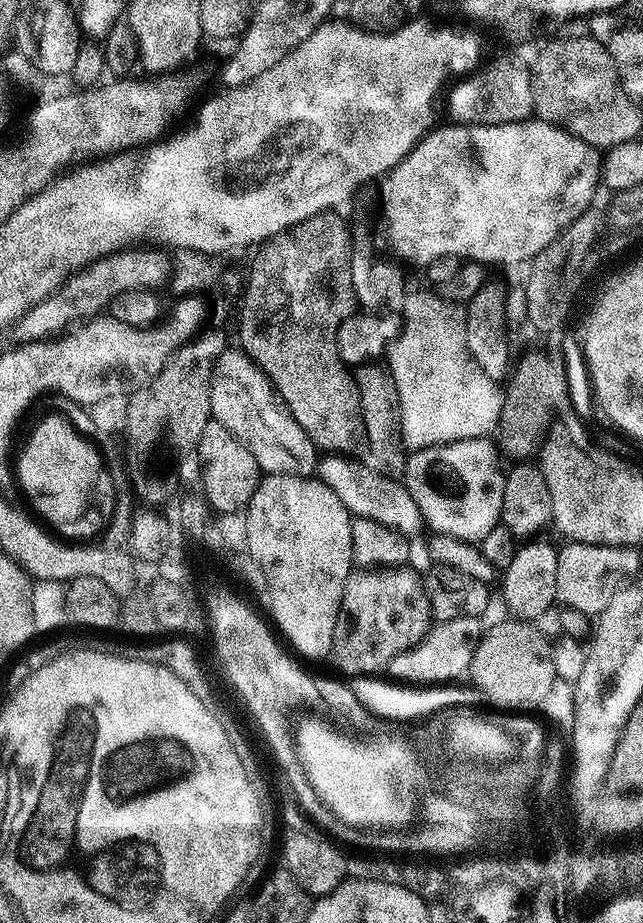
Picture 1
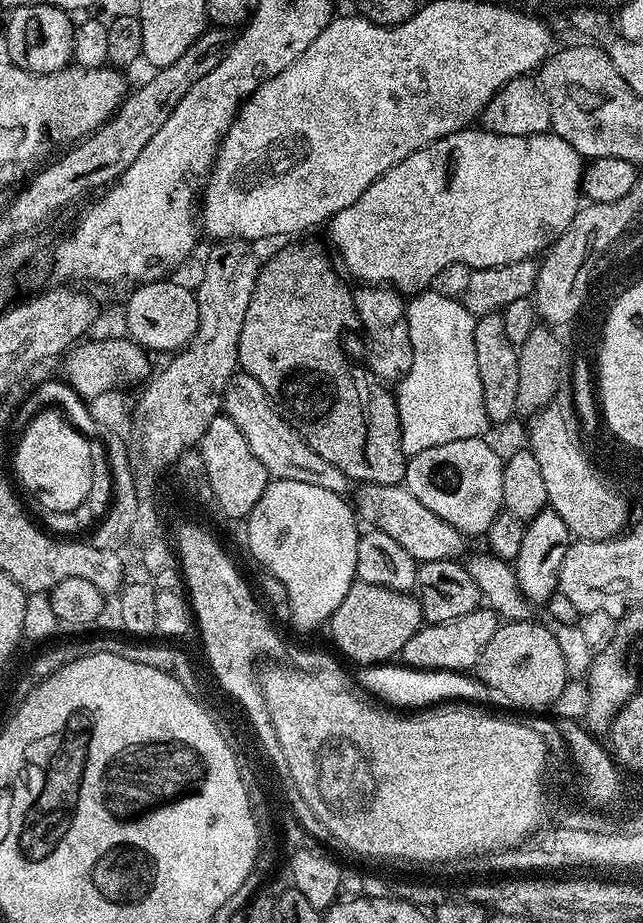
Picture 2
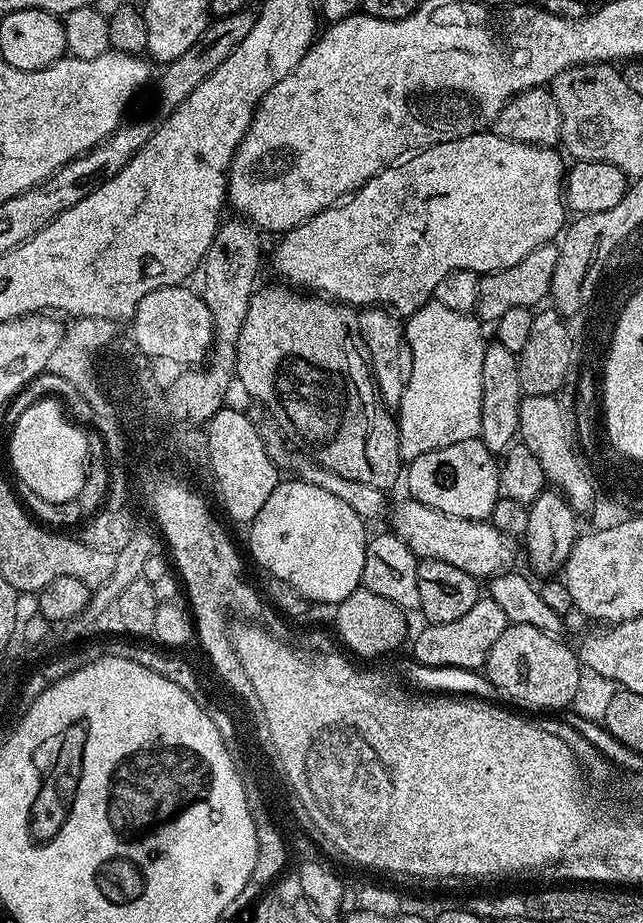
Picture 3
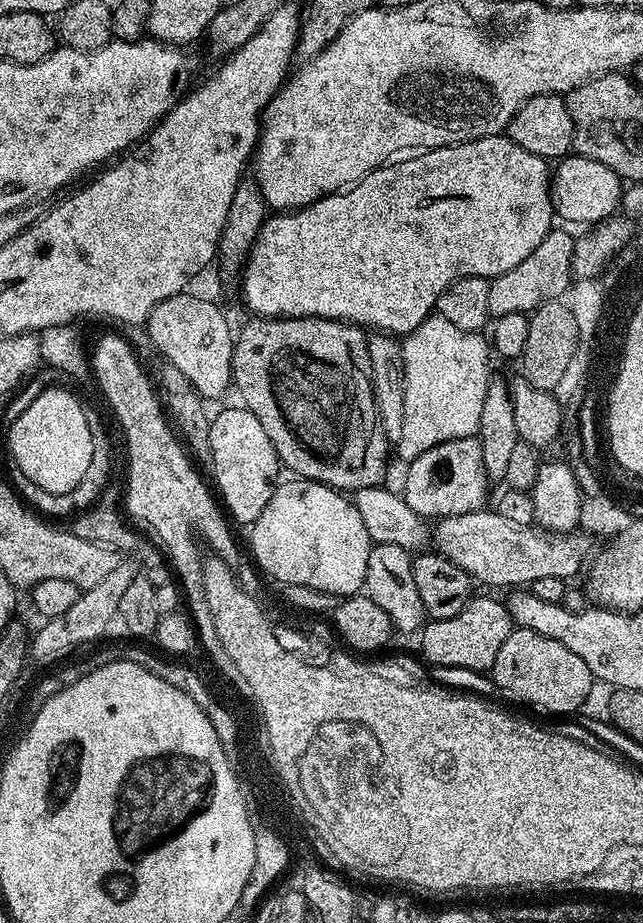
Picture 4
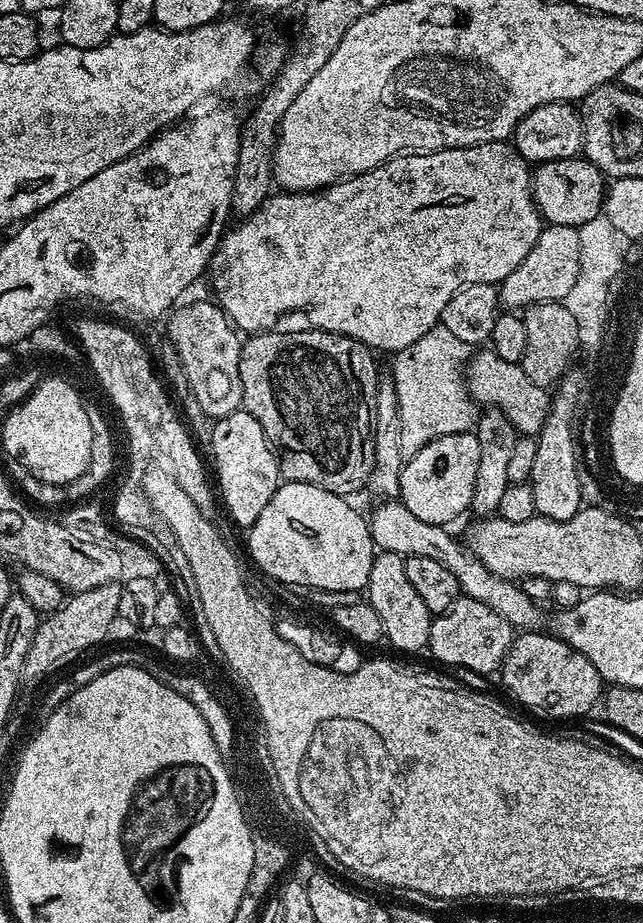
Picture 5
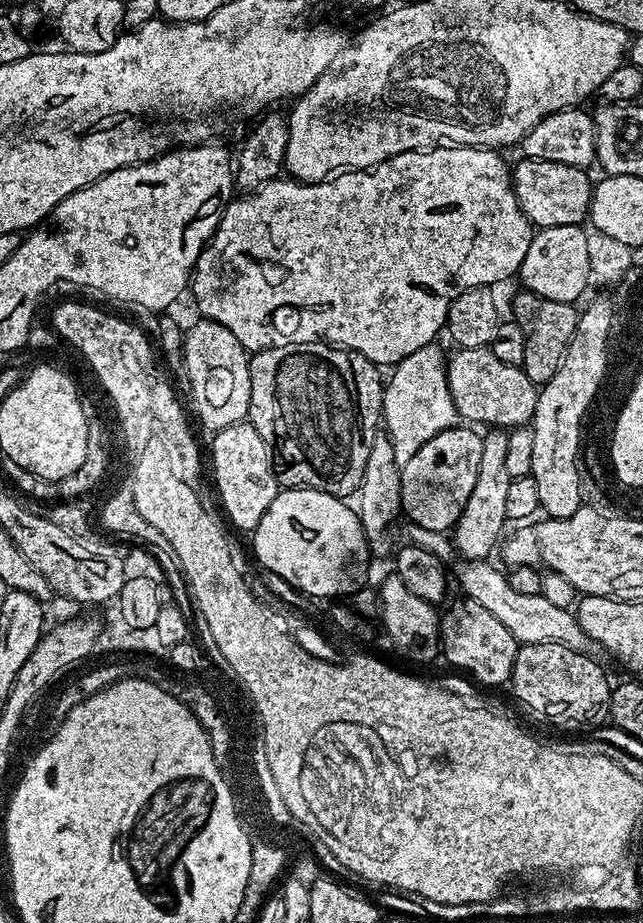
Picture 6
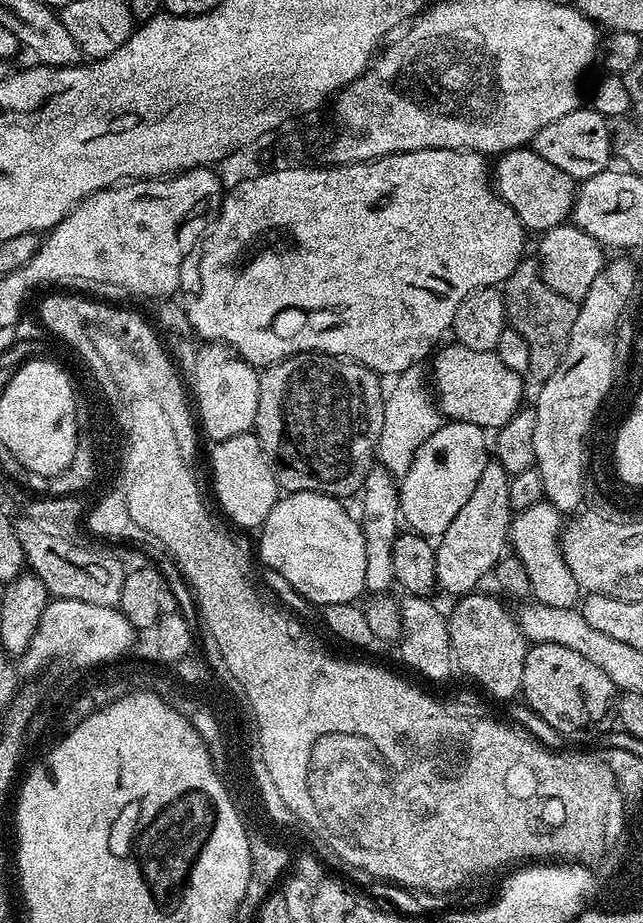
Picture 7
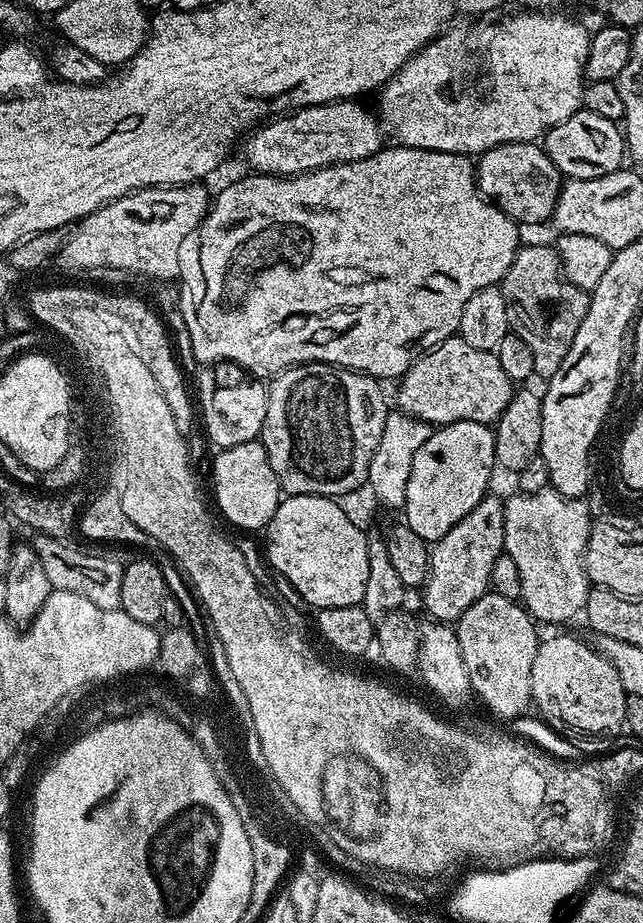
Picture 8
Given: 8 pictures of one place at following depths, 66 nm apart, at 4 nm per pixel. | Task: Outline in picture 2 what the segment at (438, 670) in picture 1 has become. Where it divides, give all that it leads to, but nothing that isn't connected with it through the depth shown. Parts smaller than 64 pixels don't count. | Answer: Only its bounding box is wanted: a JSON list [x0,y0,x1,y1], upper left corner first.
[399,606,498,673]

